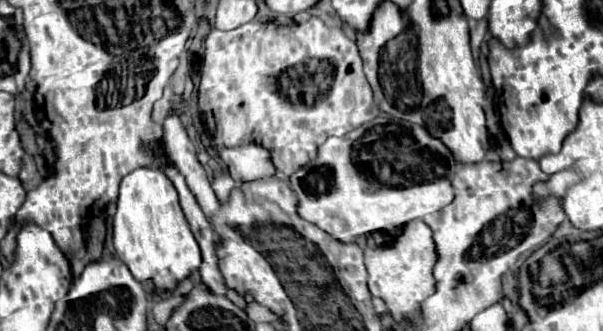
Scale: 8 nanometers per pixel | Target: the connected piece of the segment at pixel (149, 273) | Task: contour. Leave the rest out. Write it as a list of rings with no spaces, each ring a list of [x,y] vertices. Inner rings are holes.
[[[137,167],[121,179],[117,213],[113,219],[113,245],[117,257],[137,281],[152,281],[157,289],[175,289],[201,265],[201,251],[181,211],[177,189],[163,169]]]

